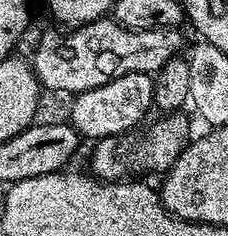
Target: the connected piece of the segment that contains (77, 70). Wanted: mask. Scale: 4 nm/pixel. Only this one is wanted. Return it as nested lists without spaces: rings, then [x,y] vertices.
[[[101,19],[56,32],[60,33],[41,35],[30,56],[30,64],[45,90],[67,95],[102,87],[102,83],[110,83],[110,79],[118,79],[118,75],[155,75],[174,60],[180,49],[179,28],[127,29],[111,19]]]

